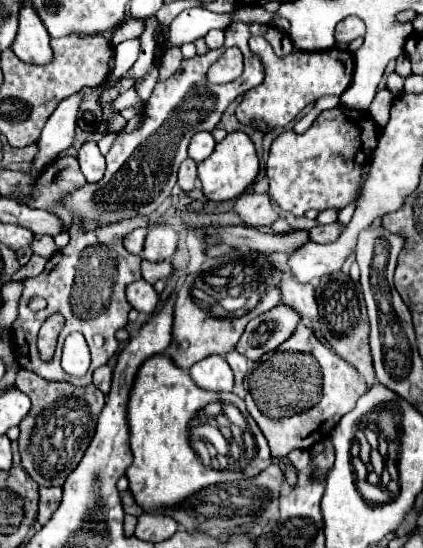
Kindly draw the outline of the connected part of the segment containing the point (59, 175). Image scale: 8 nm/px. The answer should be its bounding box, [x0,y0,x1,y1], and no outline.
[29,157,85,229]

